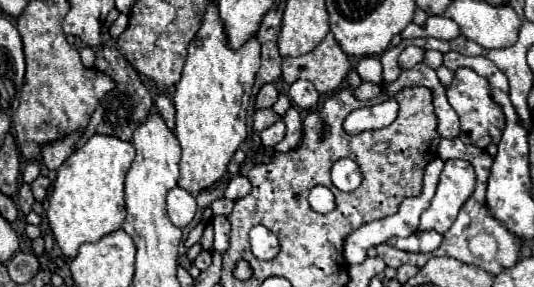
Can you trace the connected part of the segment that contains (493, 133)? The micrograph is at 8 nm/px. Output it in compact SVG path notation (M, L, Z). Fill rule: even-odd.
M458 68L454 72L452 86L448 88L448 102L460 116L460 134L458 138L464 140L464 144L472 144L478 148L486 148L488 144L498 144L502 130L504 130L504 114L502 108L492 100L488 92L488 80L482 76L476 76L470 68Z

